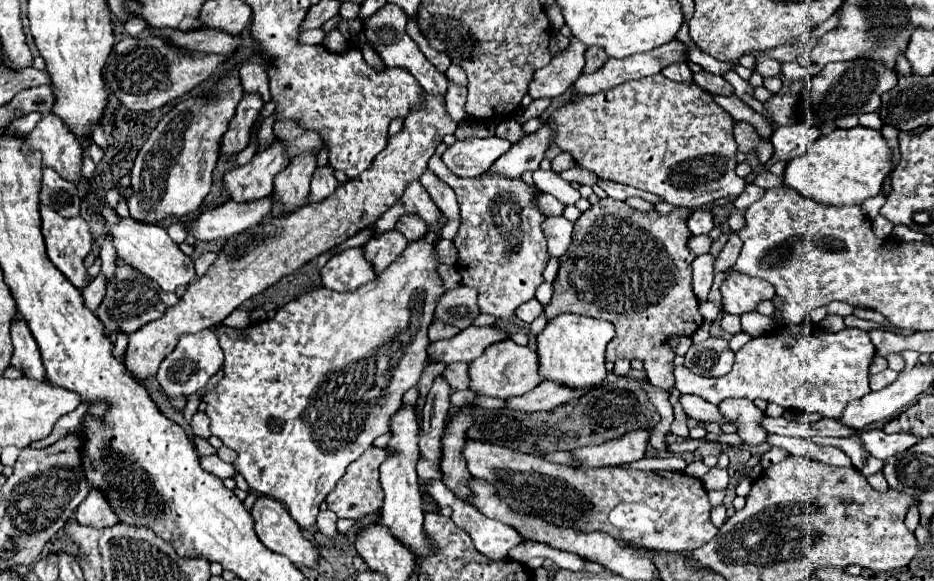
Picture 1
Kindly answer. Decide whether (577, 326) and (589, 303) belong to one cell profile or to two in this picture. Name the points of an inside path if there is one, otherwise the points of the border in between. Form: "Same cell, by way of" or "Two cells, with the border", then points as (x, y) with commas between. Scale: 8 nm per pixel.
Two cells, with the border (548, 321), (552, 321), (558, 315), (568, 313), (609, 321), (615, 327), (615, 335), (606, 347), (605, 360)

